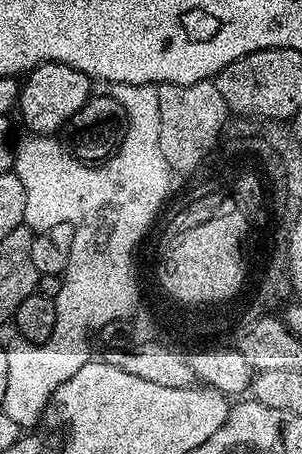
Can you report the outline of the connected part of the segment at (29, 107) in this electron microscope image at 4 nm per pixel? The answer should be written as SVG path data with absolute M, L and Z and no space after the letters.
M46 62L22 79L19 88L19 105L17 114L23 117L26 128L32 134L55 136L59 129L66 127L71 117L92 97L93 80L85 72L77 72L77 68L69 68L69 64Z

